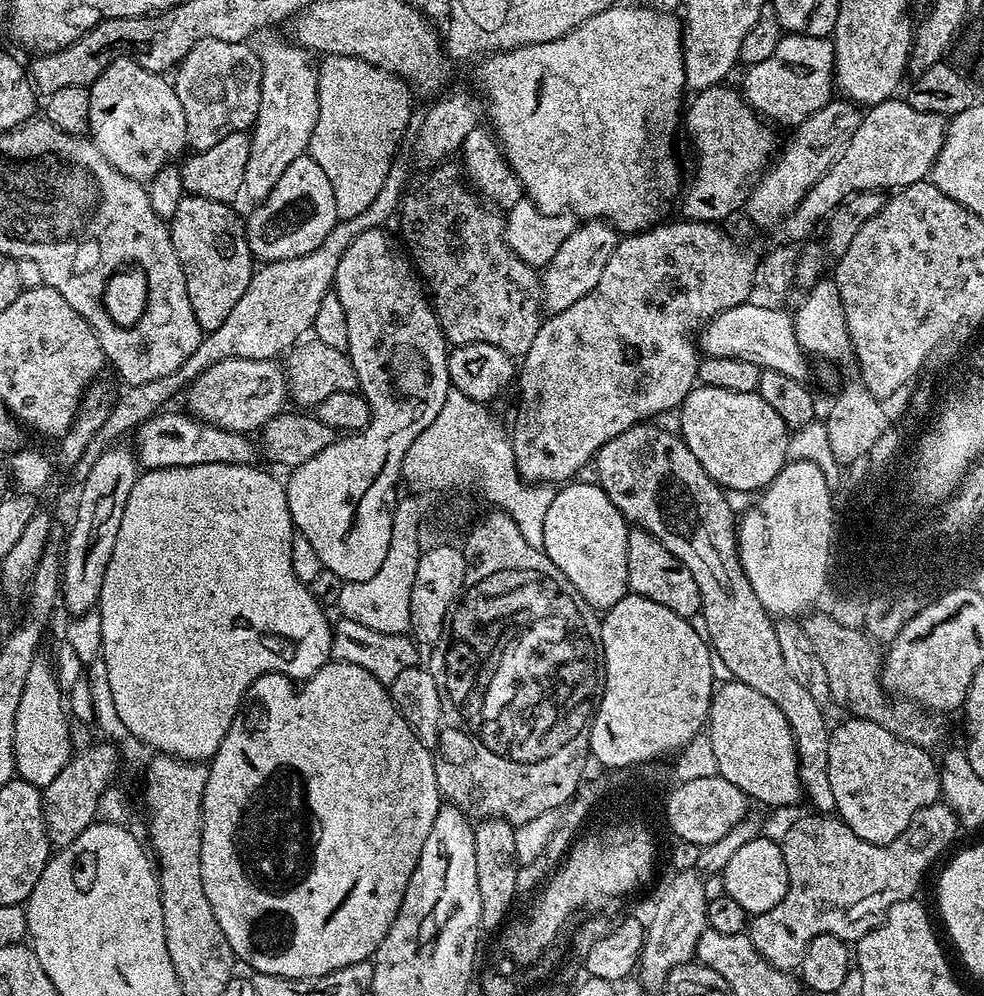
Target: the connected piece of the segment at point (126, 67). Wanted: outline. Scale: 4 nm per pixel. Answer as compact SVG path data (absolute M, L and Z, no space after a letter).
M121 58L106 66L106 70L102 70L99 78L88 88L90 139L102 154L102 158L106 158L106 162L110 162L114 170L126 174L126 178L131 180L152 181L163 167L179 161L188 148L186 113L182 110L182 102L178 102L175 87L164 80L167 79L161 73L151 72L138 66L133 60Z

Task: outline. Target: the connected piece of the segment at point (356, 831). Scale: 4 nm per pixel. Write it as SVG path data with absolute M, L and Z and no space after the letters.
M329 662L299 685L300 692L292 688L295 688L293 680L283 671L262 674L262 678L252 684L251 691L254 696L256 692L264 707L264 729L253 736L229 734L212 756L204 787L200 861L202 886L206 890L206 898L210 898L210 910L214 910L214 918L218 918L218 926L222 926L222 934L226 934L226 942L230 942L237 961L244 963L245 960L253 973L265 972L287 980L305 980L375 957L376 948L382 938L386 938L402 906L402 898L418 866L422 846L426 846L426 838L430 838L430 830L434 830L434 818L438 818L438 810L442 806L442 784L436 779L433 753L422 746L418 738L414 738L414 730L406 726L406 718L402 718L394 706L391 691L362 666Z

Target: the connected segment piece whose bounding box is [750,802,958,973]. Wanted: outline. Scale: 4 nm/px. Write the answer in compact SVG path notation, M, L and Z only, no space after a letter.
M943 802L932 804L922 809L889 844L875 844L858 838L850 830L850 826L832 814L811 814L796 820L784 832L782 847L784 861L788 871L788 889L786 898L774 906L774 910L766 910L760 916L752 916L750 935L752 944L762 956L776 968L786 973L799 969L802 954L806 954L806 946L818 934L834 934L845 942L855 942L863 938L871 928L875 928L878 918L883 917L890 906L903 900L913 899L917 895L920 883L928 872L928 867L944 852L944 847L956 836L958 821L952 809Z

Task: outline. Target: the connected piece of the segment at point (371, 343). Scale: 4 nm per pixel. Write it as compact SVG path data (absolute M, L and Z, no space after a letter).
M372 228L369 232L362 233L356 238L351 246L342 254L338 264L334 290L340 296L342 306L346 310L346 330L348 331L348 357L352 360L353 368L363 370L363 368L393 368L393 372L380 372L376 380L372 380L366 389L368 403L370 405L370 419L367 428L362 434L348 434L343 438L338 438L326 450L314 454L310 462L302 462L302 466L291 469L289 480L286 480L286 491L288 494L288 509L292 515L292 522L295 531L301 536L305 536L310 541L310 546L322 558L324 566L334 574L338 574L343 580L365 580L371 578L378 571L378 566L382 566L382 558L386 558L386 550L390 546L392 537L392 512L396 508L398 491L396 492L396 483L401 483L400 467L402 466L403 455L410 449L410 444L438 417L438 412L442 409L442 404L446 400L450 385L447 374L447 360L450 351L450 345L444 339L444 331L440 329L440 323L436 317L435 311L410 263L409 257L402 251L401 245L391 240L386 234L387 231L379 228Z

